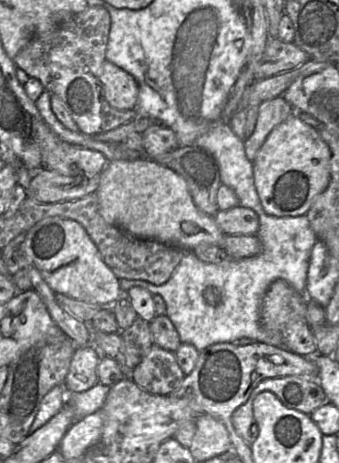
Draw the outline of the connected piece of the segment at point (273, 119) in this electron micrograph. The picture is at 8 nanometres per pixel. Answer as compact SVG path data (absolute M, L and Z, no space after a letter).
M282 95L265 100L258 106L258 117L253 133L244 140L247 158L253 162L272 129L294 113L293 107Z

